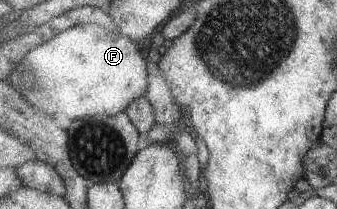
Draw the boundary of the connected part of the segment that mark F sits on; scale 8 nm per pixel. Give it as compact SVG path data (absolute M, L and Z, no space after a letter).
M81 24L69 28L52 40L33 48L20 63L32 76L36 76L38 84L46 88L44 94L37 93L36 90L26 90L23 95L28 99L29 104L34 108L44 108L54 114L66 114L71 121L74 121L74 118L76 120L84 118L84 116L116 116L118 113L126 112L128 106L135 100L147 96L148 86L150 86L145 46L119 31L98 26L98 24Z

